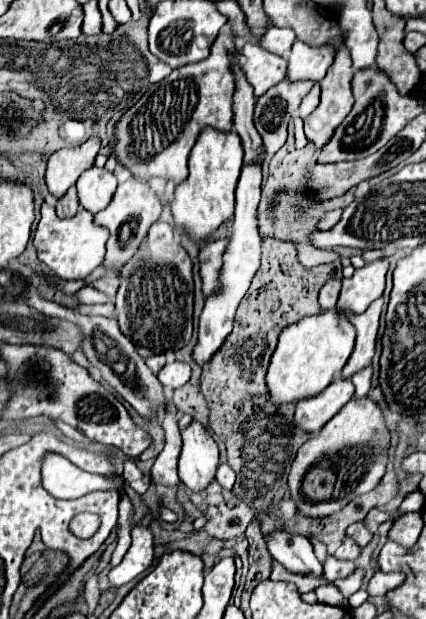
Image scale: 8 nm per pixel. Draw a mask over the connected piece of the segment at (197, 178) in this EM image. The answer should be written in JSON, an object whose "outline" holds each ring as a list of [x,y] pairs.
{"outline":[[[205,127],[189,155],[189,175],[175,187],[171,199],[171,213],[175,225],[185,229],[195,241],[207,239],[221,223],[225,223],[235,209],[235,187],[241,173],[243,147],[237,131],[217,131]]]}

